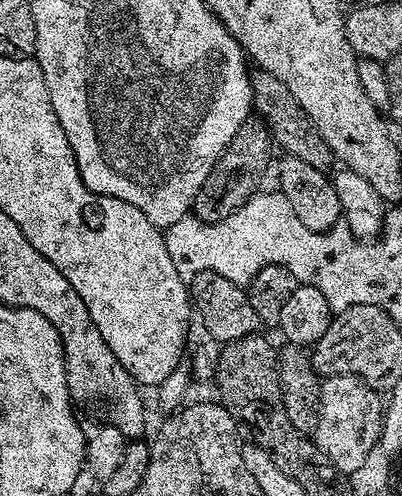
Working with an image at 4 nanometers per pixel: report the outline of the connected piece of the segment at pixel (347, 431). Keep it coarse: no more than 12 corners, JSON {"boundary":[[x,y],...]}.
{"boundary":[[356,374],[319,387],[313,440],[350,476],[380,445],[385,402]]}

